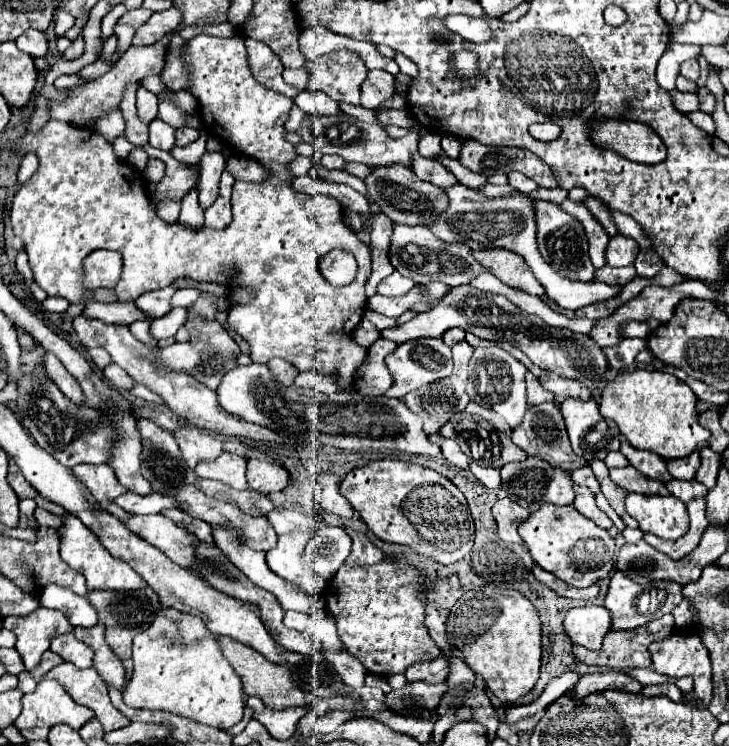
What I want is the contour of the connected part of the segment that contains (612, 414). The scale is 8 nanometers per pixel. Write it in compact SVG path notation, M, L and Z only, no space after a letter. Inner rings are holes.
M622 370L600 396L600 412L606 420L614 420L628 442L638 450L648 450L664 460L684 458L700 450L710 440L710 430L698 424L696 394L674 374L658 370Z

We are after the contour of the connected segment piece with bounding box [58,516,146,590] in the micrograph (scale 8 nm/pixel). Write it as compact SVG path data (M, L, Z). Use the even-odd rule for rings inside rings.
M76 516L66 518L58 528L58 534L62 560L86 578L88 590L138 590L140 586L146 586L142 576L136 570L132 570L124 560L114 558L92 534L92 530L88 530Z

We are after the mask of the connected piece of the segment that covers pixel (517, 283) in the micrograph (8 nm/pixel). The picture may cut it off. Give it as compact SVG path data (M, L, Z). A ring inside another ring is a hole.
M472 250L472 256L506 286L534 296L544 294L544 288L536 282L536 278L532 278L532 272L518 254L512 254L510 250Z

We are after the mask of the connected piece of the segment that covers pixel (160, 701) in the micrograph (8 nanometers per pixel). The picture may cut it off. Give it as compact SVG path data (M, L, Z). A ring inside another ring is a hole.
M162 608L154 620L154 624L138 634L134 638L134 674L128 682L128 686L124 688L122 692L122 700L132 706L132 708L142 708L142 710L166 710L166 712L172 712L172 714L178 714L178 716L184 716L184 718L190 718L194 722L200 722L200 724L206 724L206 726L212 726L212 728L220 728L220 730L228 730L230 726L234 726L236 722L242 720L242 712L244 712L244 690L242 690L242 682L240 678L234 674L232 666L228 664L228 660L222 656L222 650L218 646L218 642L214 640L214 636L208 632L208 628L192 614L180 614L178 610L172 610L172 608Z

